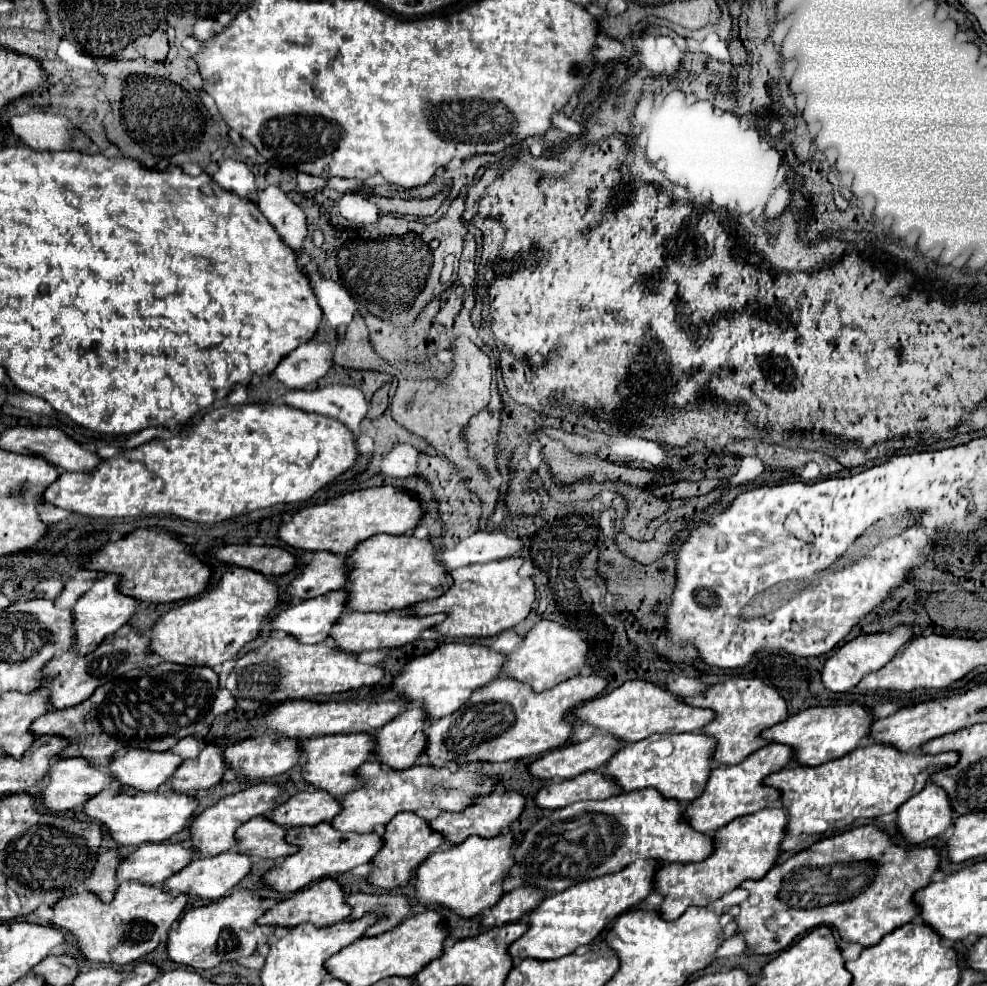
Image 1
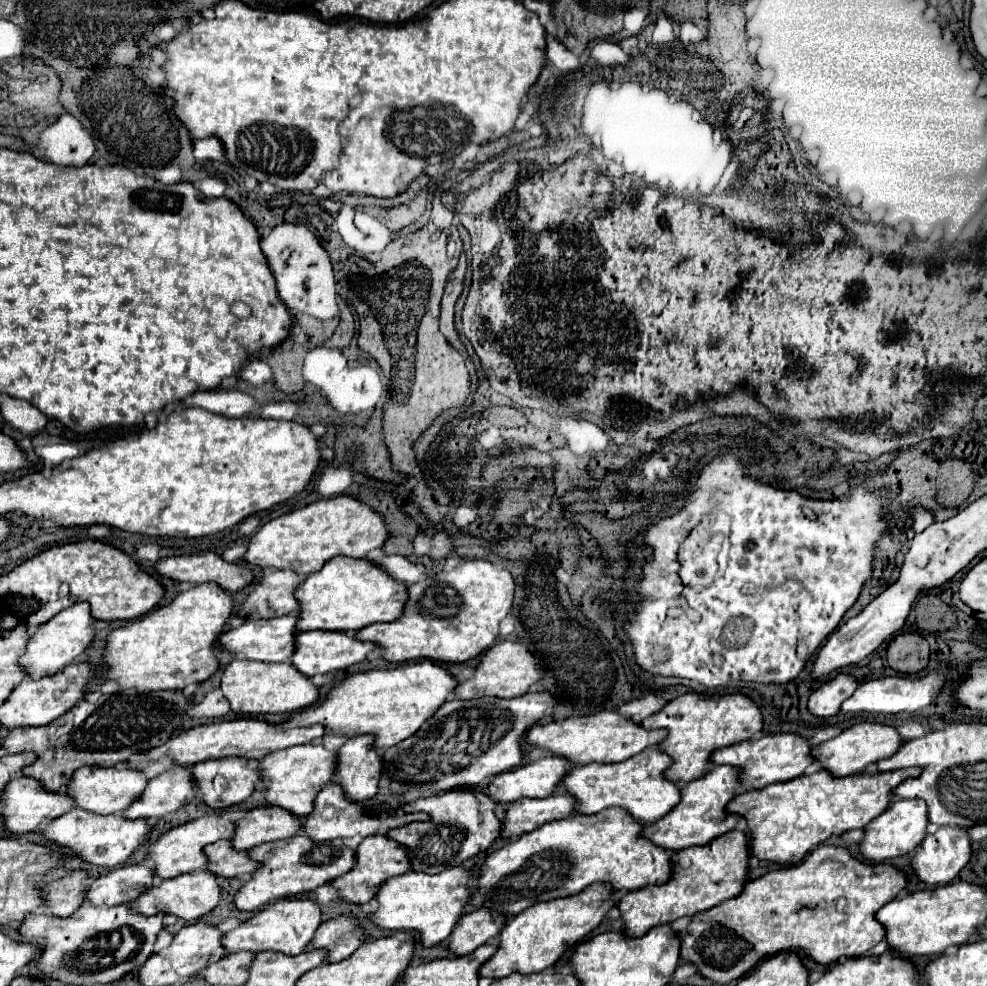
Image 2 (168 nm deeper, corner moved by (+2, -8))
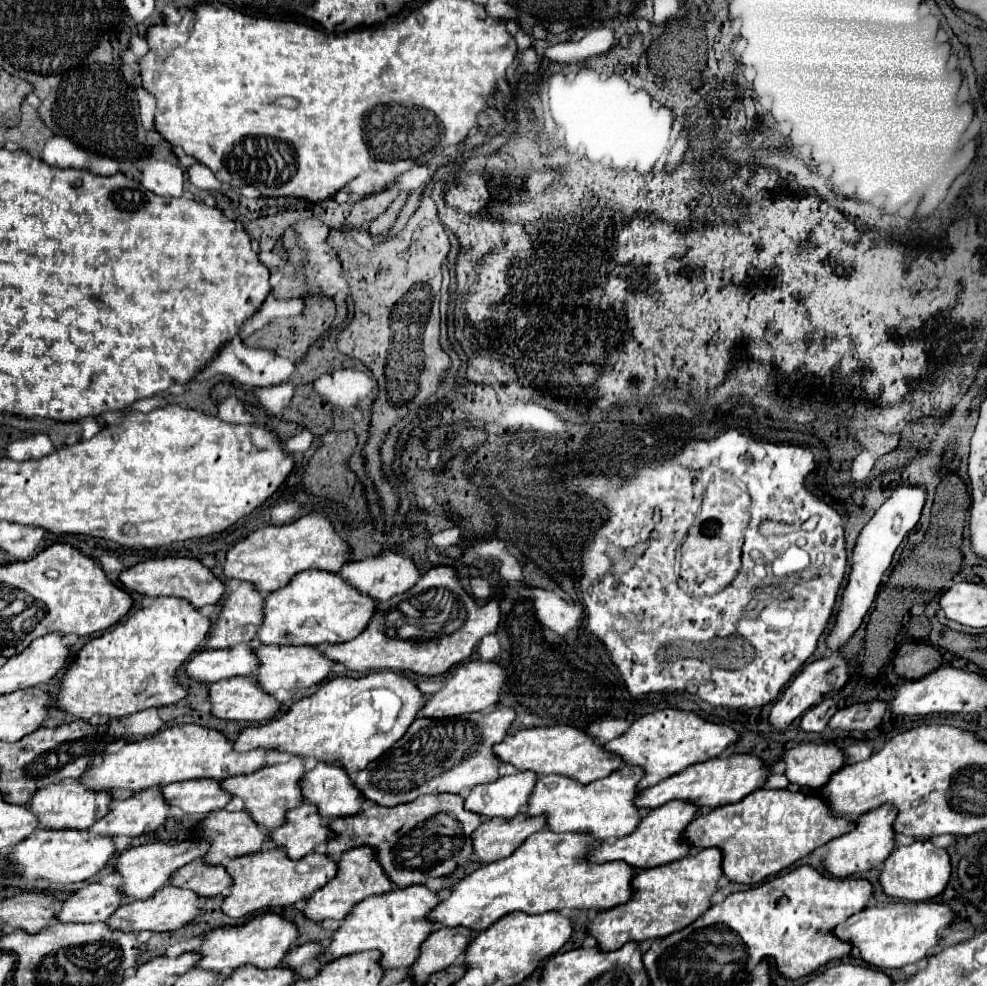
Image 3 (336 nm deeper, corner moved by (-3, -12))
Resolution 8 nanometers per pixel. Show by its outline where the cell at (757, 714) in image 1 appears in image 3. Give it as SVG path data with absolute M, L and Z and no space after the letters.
M665 708L637 718L623 736L607 742L605 748L619 754L625 760L625 764L645 768L645 778L639 782L639 788L649 788L685 770L691 764L719 756L729 744L735 744L737 740L739 732L727 724L703 720L695 712Z

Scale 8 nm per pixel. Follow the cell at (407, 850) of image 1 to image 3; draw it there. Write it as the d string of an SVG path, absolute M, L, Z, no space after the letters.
M371 846L353 848L347 854L343 854L343 858L339 860L337 876L329 884L325 884L321 890L309 896L305 906L305 916L311 920L325 920L325 918L341 920L349 914L349 910L353 910L353 906L357 906L357 902L373 894L389 892L393 888L395 884L389 882L389 876L385 874L385 870L381 870L381 862L377 862L377 850L373 850Z

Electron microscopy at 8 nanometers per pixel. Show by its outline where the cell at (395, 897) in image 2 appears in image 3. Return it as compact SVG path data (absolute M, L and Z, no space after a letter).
M413 884L409 888L395 888L391 892L369 896L351 910L351 918L333 934L331 944L325 948L323 962L329 962L339 956L347 956L363 950L381 950L383 968L401 968L411 966L421 954L421 942L433 932L433 922L425 920L425 914L441 902L435 890L429 890L423 884Z

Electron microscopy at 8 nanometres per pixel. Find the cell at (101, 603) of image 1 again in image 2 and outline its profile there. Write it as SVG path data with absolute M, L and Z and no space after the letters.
M80 602L76 606L64 608L54 618L50 618L46 624L32 630L28 644L26 644L26 650L18 658L18 664L24 668L24 672L30 678L44 678L48 674L56 674L56 672L64 670L68 664L72 664L90 646L90 642L94 638L92 624L96 624L96 620L90 616L88 604Z

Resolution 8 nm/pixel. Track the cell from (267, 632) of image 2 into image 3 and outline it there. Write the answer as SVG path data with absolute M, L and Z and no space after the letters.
M251 640L229 650L199 650L187 664L187 674L201 682L253 674L253 670L257 670L257 658L253 658L257 646L259 642Z

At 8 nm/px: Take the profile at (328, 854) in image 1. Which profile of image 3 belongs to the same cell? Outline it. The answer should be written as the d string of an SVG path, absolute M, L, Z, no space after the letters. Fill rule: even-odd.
M265 848L255 854L245 854L227 862L227 872L233 878L231 892L223 900L223 912L231 918L241 918L249 912L273 906L293 906L297 902L307 900L313 892L325 886L333 876L337 876L337 862L329 858L329 854L311 852L301 860L287 858L285 850L281 848ZM299 866L309 868L307 872L299 872Z

